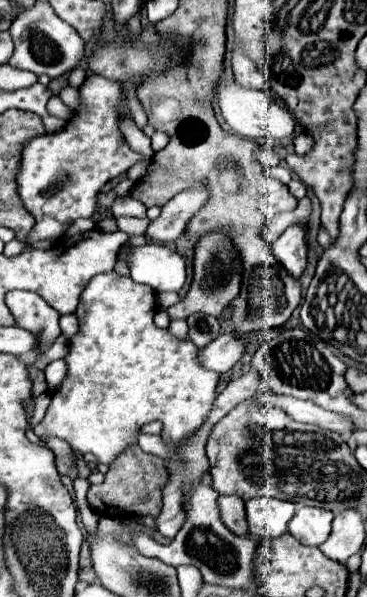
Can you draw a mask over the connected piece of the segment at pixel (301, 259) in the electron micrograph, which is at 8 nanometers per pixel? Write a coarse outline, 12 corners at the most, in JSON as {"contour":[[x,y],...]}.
{"contour":[[301,226],[273,244],[273,254],[293,278],[307,268]]}

